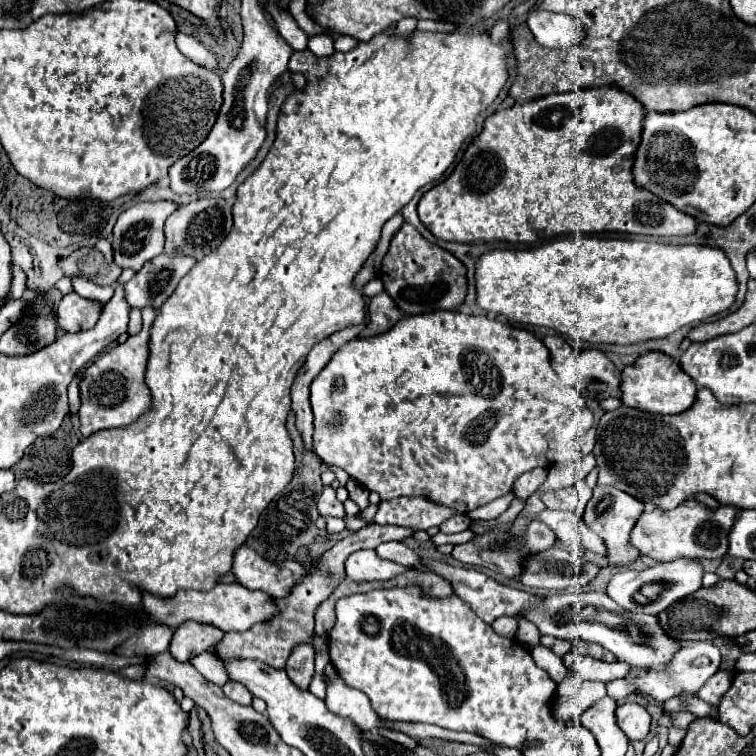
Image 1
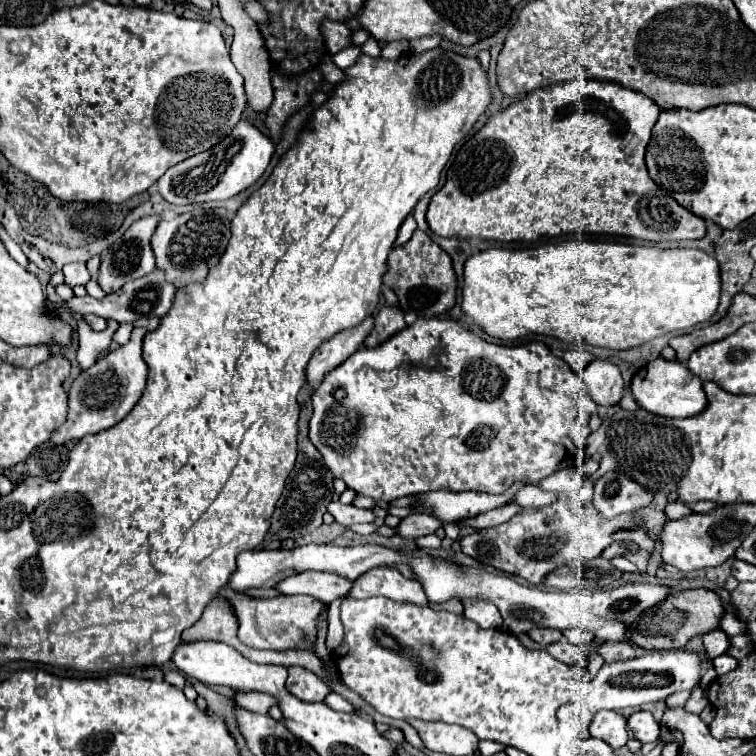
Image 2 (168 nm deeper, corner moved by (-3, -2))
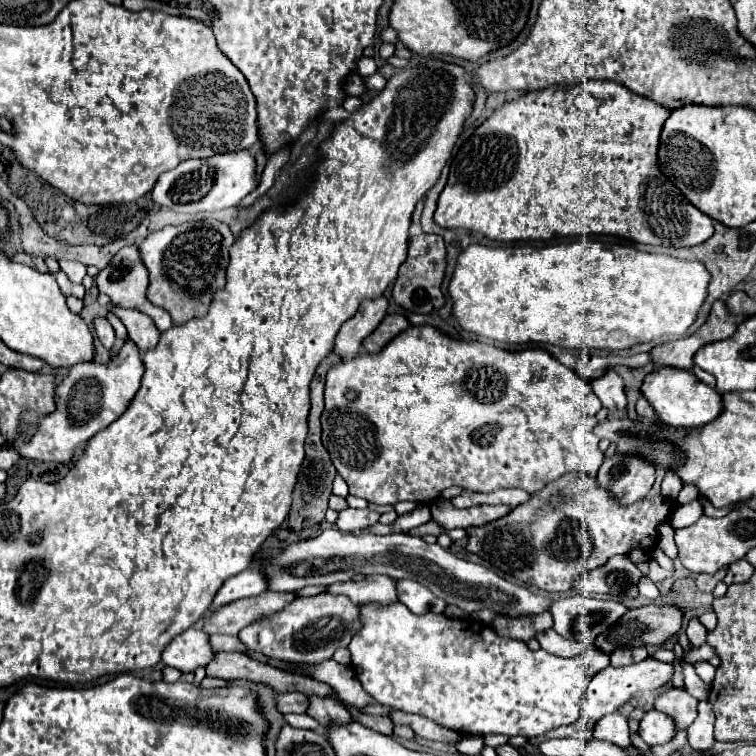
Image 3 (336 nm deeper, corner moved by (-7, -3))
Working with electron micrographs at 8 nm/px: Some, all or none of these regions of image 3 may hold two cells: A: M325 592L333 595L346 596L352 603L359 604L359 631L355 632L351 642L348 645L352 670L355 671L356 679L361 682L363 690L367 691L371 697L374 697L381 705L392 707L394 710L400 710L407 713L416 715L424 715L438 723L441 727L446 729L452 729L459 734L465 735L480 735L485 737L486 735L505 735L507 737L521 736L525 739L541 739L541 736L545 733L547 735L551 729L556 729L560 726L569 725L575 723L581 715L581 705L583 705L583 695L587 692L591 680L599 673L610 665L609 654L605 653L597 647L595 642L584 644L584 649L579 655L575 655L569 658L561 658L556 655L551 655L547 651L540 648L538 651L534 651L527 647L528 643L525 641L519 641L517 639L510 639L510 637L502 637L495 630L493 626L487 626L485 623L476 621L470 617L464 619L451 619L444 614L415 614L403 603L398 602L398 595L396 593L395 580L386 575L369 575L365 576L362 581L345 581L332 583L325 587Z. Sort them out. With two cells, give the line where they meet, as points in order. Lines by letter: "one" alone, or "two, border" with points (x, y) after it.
A: two, border (397, 602), (362, 602), (359, 604)

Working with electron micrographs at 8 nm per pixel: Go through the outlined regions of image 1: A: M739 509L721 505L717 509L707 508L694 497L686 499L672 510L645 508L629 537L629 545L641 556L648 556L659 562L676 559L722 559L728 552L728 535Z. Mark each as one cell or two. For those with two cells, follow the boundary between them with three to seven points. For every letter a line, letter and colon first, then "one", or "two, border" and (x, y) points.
A: one

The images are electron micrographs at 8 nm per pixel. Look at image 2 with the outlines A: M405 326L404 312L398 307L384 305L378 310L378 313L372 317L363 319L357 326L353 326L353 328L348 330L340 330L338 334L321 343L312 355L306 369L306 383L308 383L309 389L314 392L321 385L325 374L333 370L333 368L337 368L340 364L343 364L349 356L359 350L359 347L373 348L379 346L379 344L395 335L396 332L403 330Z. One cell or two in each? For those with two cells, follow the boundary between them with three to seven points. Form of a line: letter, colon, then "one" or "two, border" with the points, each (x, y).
A: two, border (373, 316), (373, 326), (363, 340), (363, 345)

